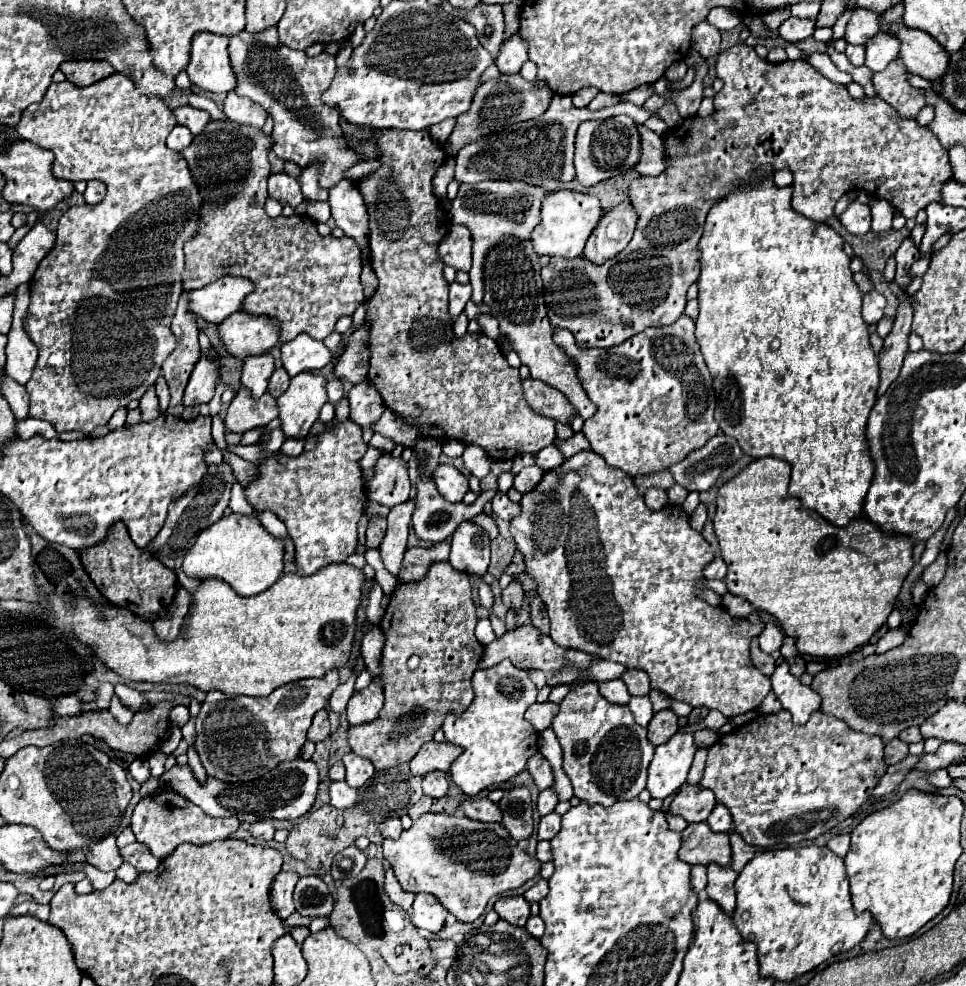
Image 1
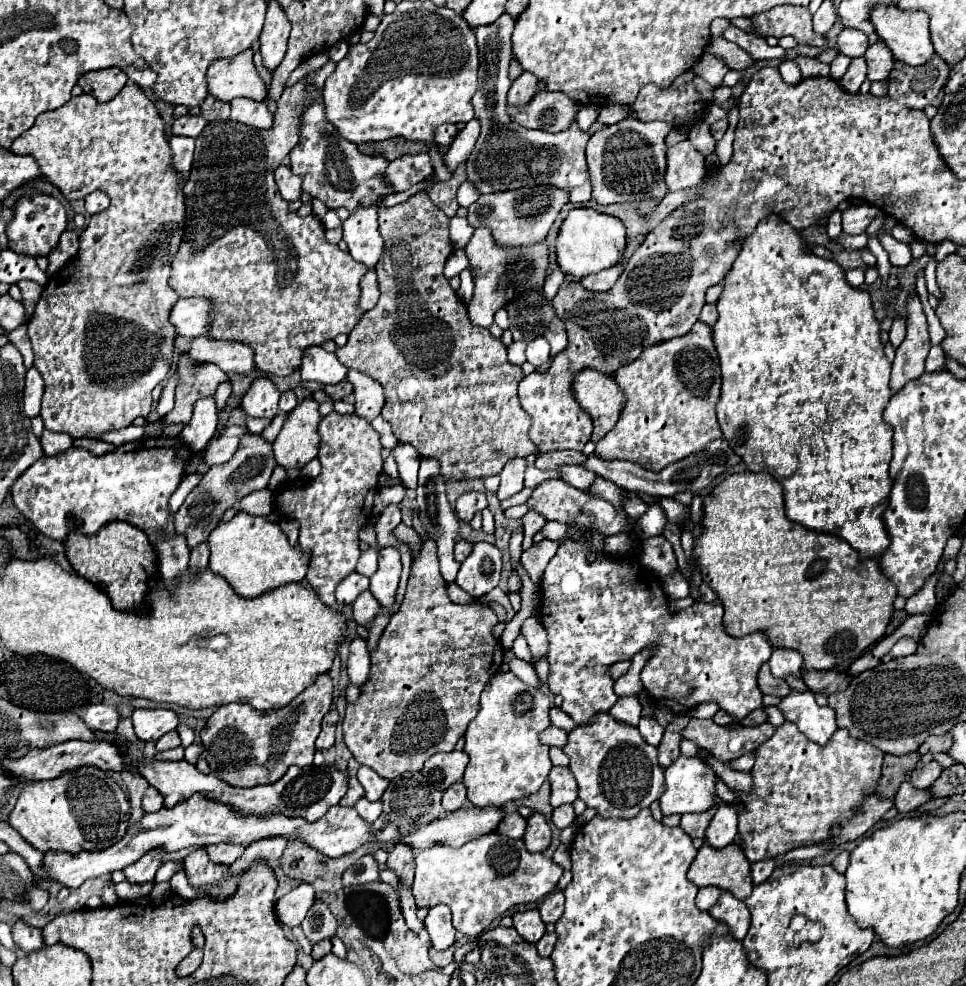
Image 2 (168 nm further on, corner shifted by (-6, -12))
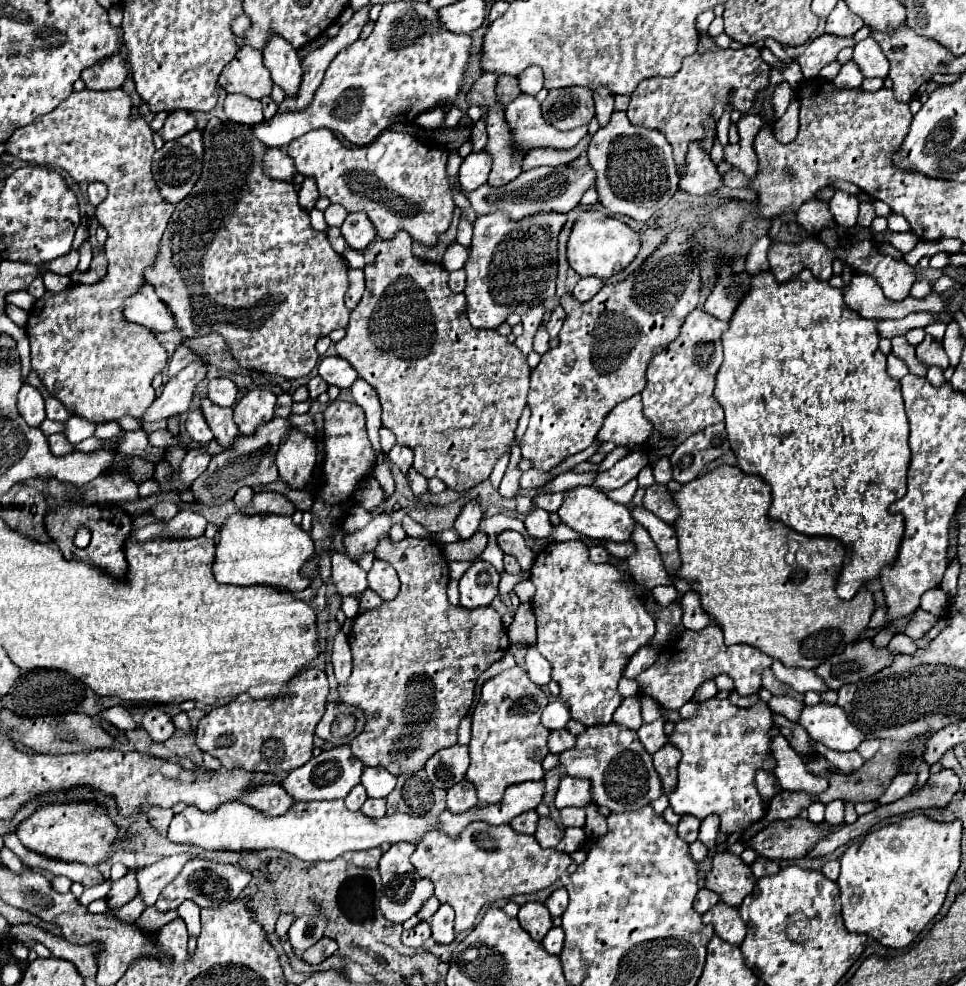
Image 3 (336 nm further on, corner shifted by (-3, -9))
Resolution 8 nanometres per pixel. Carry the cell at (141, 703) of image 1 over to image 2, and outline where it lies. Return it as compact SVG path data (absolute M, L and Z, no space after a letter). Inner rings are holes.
M166 708L134 710L132 720L134 720L136 736L142 742L156 742L166 732L176 730L176 726L178 726L178 714L174 710L166 710Z

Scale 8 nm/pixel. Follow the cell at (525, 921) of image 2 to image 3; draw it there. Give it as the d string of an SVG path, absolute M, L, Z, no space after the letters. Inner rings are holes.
M525 903L517 915L521 927L531 935L533 941L543 941L545 933L553 927L551 915L543 903Z

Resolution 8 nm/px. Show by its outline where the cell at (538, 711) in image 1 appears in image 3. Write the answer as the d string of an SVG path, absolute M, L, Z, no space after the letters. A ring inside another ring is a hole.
M565 727L557 729L557 731L551 731L549 739L547 739L547 745L549 745L551 753L561 753L561 751L571 749L575 745L575 735L571 735Z

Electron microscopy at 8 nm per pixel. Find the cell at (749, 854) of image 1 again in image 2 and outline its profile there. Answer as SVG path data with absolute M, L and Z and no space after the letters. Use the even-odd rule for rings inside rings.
M772 858L754 862L754 864L752 864L752 880L754 880L754 884L762 884L762 882L766 882L766 880L770 878L774 866L776 866L776 862L774 862Z

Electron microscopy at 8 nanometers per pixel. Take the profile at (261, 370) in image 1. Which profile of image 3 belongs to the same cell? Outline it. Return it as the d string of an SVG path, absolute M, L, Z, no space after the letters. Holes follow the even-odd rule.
M255 389L247 391L235 407L235 423L241 433L251 433L255 425L267 423L275 417L277 395L273 391Z

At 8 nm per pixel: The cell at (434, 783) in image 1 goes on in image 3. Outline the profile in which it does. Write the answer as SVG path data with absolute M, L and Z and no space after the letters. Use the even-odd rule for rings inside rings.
M467 779L459 781L447 791L447 809L451 813L463 813L471 807L475 807L479 801L475 797L475 789L471 789L471 783Z

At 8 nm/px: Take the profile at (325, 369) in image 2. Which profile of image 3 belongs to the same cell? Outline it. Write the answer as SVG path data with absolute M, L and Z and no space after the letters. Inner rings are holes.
M323 357L319 361L319 367L317 367L319 375L329 383L329 385L335 385L339 389L347 389L353 385L353 381L357 379L357 373L355 369L351 367L349 361L345 361L343 357Z

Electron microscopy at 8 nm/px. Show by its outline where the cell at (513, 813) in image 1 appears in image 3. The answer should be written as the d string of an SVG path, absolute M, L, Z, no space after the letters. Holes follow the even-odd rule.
M539 817L537 831L535 831L535 839L539 841L541 847L545 847L545 849L557 847L561 835L563 835L563 831L557 827L557 823L555 823L553 819L549 819L549 817Z

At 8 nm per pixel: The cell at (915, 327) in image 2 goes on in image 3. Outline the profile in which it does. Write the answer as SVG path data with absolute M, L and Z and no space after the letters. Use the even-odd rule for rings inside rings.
M925 335L925 339L917 345L917 361L923 367L931 367L931 365L937 365L941 369L949 367L949 359L945 351L941 349L941 345L937 345L937 341L931 335Z

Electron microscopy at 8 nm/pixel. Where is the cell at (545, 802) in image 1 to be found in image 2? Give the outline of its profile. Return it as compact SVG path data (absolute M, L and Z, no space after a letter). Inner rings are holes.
M564 804L564 806L558 806L558 808L554 808L554 814L552 814L552 824L556 826L556 828L566 828L566 826L570 826L572 822L574 822L574 818L576 818L576 814L574 814L574 808L572 808L572 804Z

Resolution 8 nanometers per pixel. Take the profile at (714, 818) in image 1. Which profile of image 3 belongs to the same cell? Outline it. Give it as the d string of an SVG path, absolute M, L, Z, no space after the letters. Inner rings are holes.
M709 815L707 819L701 821L701 829L699 829L699 841L713 851L717 845L717 835L719 835L719 815Z

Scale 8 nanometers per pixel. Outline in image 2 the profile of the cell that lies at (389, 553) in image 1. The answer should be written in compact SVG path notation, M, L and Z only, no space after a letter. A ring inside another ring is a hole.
M384 548L378 556L378 570L370 576L370 588L368 588L384 608L390 608L394 604L400 574L402 574L402 562L398 550Z

